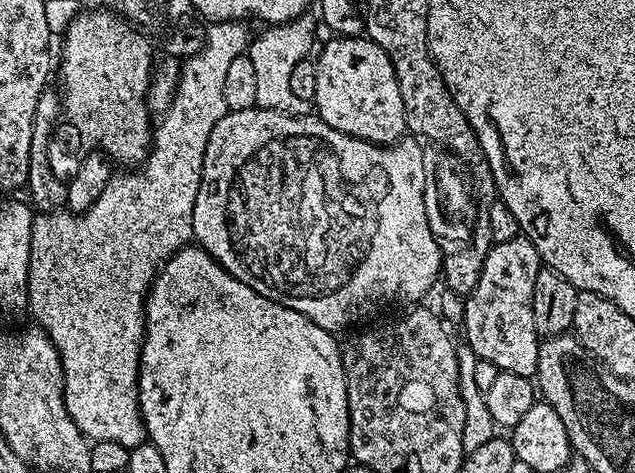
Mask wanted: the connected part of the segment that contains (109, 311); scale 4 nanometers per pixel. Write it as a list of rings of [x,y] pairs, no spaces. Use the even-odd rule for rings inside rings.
[[[232,20],[213,22],[208,25],[205,34],[205,45],[197,56],[191,56],[184,61],[185,69],[181,72],[181,81],[177,84],[177,97],[173,105],[165,112],[161,125],[156,125],[153,133],[153,143],[149,159],[136,170],[125,170],[122,176],[110,175],[105,183],[103,194],[90,208],[80,214],[74,214],[68,210],[56,210],[48,214],[41,214],[33,221],[33,233],[31,234],[31,256],[29,262],[29,303],[27,312],[34,316],[36,327],[41,328],[49,335],[49,341],[57,348],[57,353],[63,366],[63,394],[67,414],[71,414],[71,422],[79,426],[79,430],[90,441],[102,440],[103,442],[119,442],[119,446],[131,449],[146,443],[145,423],[141,417],[141,407],[137,397],[137,375],[141,365],[141,343],[145,340],[145,298],[149,295],[149,287],[153,279],[157,277],[162,264],[174,256],[179,249],[186,247],[194,239],[193,234],[193,211],[195,210],[195,194],[199,194],[199,182],[203,170],[203,158],[207,150],[207,142],[211,138],[211,130],[229,111],[227,102],[223,102],[223,81],[227,75],[227,69],[231,66],[234,58],[246,55],[251,43],[251,32],[245,29],[246,25]]]

